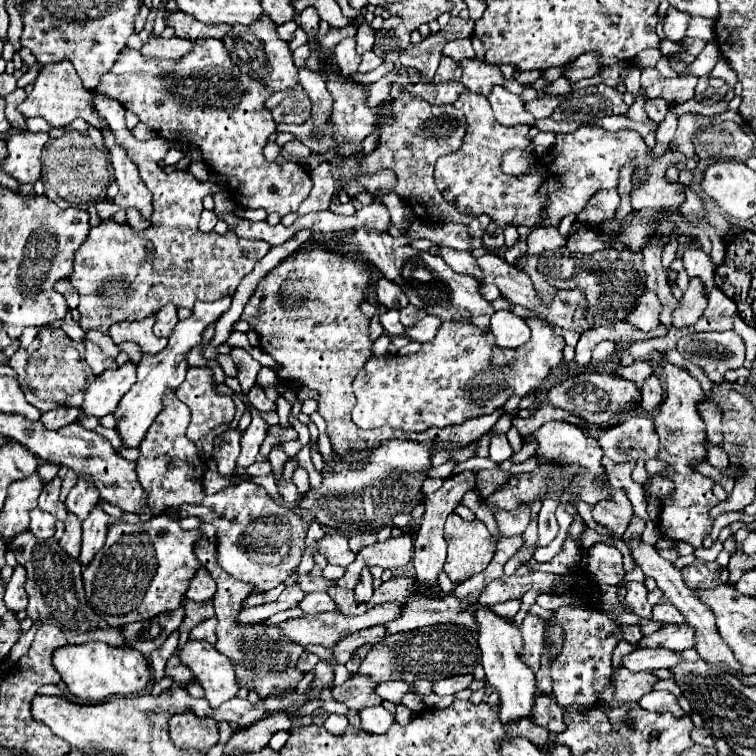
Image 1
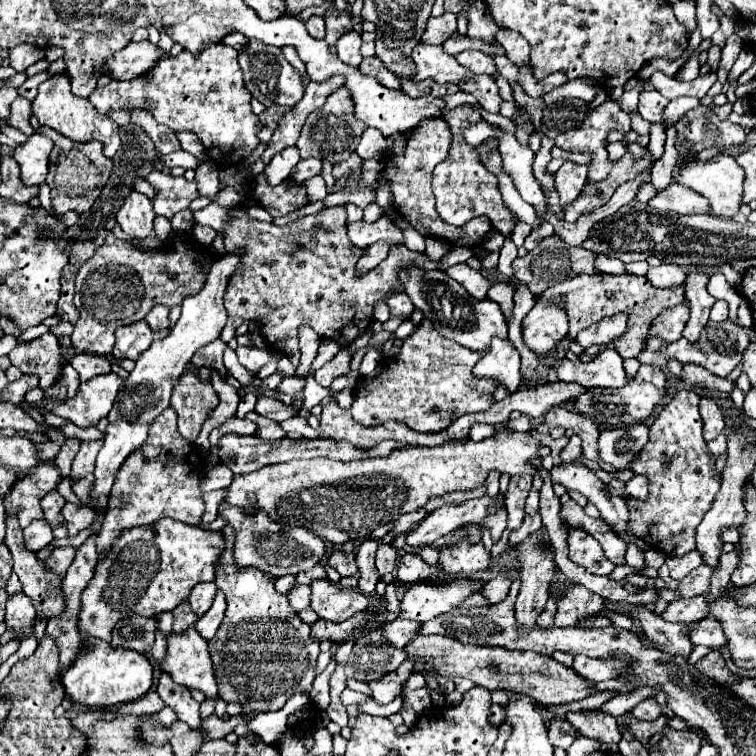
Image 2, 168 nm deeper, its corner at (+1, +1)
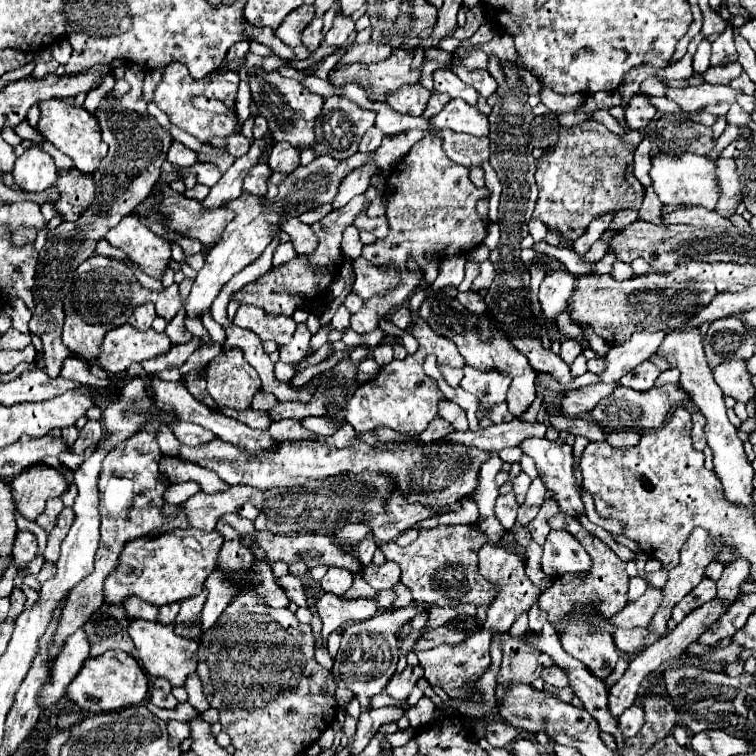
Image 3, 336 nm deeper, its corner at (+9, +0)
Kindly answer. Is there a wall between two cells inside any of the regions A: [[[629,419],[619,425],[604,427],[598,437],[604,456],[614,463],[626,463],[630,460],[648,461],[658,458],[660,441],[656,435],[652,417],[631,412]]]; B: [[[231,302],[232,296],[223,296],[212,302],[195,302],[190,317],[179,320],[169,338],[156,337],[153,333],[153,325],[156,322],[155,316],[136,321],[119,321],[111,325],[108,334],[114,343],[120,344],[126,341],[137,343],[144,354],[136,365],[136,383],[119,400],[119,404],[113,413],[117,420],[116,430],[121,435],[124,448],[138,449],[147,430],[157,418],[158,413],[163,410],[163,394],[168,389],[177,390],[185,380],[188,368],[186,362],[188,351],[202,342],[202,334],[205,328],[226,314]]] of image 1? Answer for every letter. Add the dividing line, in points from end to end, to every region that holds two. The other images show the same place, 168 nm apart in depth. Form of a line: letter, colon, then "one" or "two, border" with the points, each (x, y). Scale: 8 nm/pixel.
A: one
B: two, border (168, 338), (166, 345), (161, 350), (155, 354), (144, 356)

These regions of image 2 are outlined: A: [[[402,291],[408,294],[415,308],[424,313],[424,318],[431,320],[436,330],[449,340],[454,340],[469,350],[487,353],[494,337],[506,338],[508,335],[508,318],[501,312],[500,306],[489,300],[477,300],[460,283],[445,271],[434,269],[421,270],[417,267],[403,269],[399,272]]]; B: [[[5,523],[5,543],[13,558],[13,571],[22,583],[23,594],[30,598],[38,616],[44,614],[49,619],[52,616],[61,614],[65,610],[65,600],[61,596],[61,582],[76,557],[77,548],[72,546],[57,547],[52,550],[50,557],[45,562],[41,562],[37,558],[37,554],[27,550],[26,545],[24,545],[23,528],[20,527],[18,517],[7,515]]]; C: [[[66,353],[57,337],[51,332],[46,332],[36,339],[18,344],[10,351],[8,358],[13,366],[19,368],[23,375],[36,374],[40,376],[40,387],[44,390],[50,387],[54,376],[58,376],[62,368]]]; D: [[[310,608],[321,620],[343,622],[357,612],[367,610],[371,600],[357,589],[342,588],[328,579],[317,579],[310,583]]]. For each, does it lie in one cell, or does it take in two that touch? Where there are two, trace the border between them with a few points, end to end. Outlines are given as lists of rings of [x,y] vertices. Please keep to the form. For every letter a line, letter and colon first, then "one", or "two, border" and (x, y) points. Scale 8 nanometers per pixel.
A: one
B: two, border (45, 562), (47, 570), (62, 577)
C: one
D: one

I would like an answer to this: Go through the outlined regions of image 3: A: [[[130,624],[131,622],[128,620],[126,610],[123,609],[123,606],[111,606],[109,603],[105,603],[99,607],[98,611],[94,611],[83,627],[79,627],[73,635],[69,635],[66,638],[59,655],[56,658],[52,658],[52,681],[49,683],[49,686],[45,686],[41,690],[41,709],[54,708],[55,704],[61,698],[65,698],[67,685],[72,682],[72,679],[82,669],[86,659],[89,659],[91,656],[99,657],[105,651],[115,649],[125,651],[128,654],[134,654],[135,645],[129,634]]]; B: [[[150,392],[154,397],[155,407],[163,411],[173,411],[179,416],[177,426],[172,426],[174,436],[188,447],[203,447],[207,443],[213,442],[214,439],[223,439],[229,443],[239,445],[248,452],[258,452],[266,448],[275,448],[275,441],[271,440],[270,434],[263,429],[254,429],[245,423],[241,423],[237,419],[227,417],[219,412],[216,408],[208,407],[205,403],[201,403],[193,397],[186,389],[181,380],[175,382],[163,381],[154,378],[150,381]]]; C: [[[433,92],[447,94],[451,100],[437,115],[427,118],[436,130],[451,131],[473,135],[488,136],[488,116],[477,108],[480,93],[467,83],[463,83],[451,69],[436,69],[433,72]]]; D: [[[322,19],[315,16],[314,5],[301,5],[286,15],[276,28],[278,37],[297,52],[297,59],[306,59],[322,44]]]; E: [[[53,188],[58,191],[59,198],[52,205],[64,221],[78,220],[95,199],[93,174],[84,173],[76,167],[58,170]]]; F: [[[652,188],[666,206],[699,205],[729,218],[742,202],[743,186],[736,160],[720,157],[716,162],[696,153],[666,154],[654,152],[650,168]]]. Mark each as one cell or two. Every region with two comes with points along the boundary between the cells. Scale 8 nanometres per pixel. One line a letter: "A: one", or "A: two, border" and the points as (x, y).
A: two, border (83, 627), (83, 631), (89, 641), (90, 656)
B: two, border (179, 420), (193, 422), (211, 430), (217, 437)
C: two, border (451, 99), (459, 97), (471, 106), (476, 107)
D: two, border (314, 15), (300, 34), (301, 42), (310, 52)
E: one
F: two, border (716, 162), (716, 174), (721, 195), (717, 200), (715, 209)

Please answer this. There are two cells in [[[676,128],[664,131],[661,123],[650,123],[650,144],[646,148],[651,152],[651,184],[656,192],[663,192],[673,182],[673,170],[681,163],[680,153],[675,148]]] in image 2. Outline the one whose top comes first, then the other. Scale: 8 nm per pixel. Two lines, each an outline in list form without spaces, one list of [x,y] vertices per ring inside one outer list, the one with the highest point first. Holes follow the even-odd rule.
[[[650,123],[649,135],[650,144],[646,150],[651,152],[651,161],[655,162],[662,157],[665,150],[666,134],[661,123]]]
[[[670,127],[665,131],[666,140],[664,154],[657,161],[652,162],[650,168],[651,184],[656,192],[663,192],[673,182],[673,170],[676,165],[681,163],[680,153],[675,148],[676,128]]]

